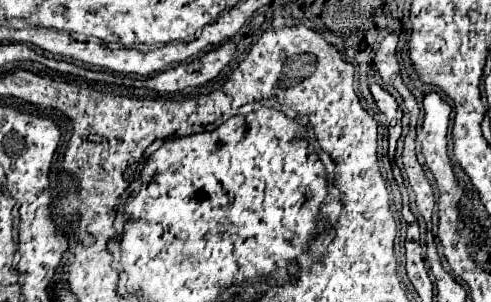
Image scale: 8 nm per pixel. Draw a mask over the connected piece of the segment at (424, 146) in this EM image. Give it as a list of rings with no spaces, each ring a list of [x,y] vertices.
[[[429,92],[423,100],[425,118],[421,128],[421,154],[435,180],[457,180],[447,154],[451,106],[437,94]]]

